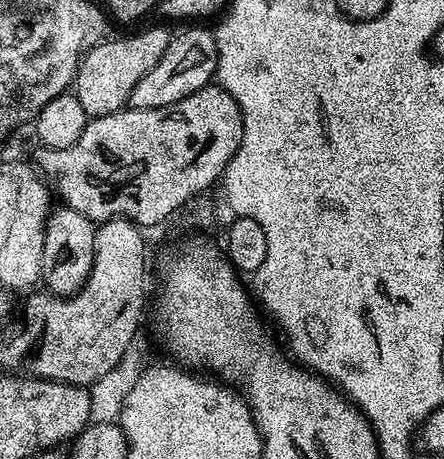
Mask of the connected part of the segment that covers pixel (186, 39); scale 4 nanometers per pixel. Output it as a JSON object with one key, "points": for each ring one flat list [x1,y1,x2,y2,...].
{"points":[[187,26,184,32,175,32,167,43,167,49,157,64,133,86,130,107,133,108,160,108,175,104,181,98,201,90,206,84,216,79,217,46,215,33,210,27]]}

